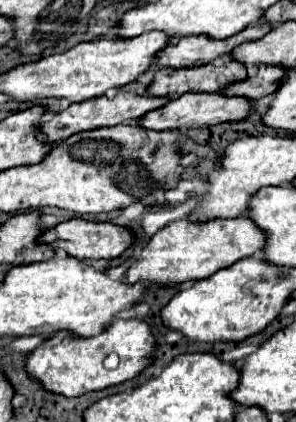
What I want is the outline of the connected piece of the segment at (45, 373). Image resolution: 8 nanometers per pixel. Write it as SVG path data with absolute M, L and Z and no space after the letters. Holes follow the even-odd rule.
M116 319L100 335L94 337L76 337L68 331L60 331L46 337L42 345L38 345L26 355L24 369L30 379L42 385L44 391L64 397L80 397L88 391L100 391L110 385L134 379L150 363L150 353L154 351L154 347L154 337L144 321ZM110 353L116 353L120 357L116 369L102 367L102 359Z

